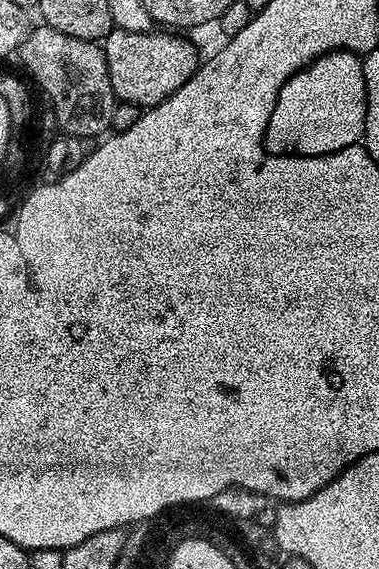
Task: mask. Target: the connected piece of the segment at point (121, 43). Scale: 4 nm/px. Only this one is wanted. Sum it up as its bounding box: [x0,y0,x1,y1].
[102,28,202,108]

